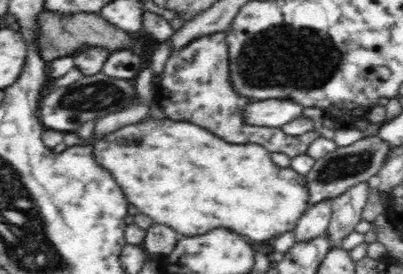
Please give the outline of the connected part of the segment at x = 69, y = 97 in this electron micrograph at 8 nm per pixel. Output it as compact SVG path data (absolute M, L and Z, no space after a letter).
M102 72L88 75L88 77L84 75L76 85L54 89L42 97L40 99L42 103L38 105L39 119L46 128L65 133L72 132L90 119L100 119L108 115L110 111L114 113L114 111L126 109L134 99L136 99L136 90L131 80L108 77Z

